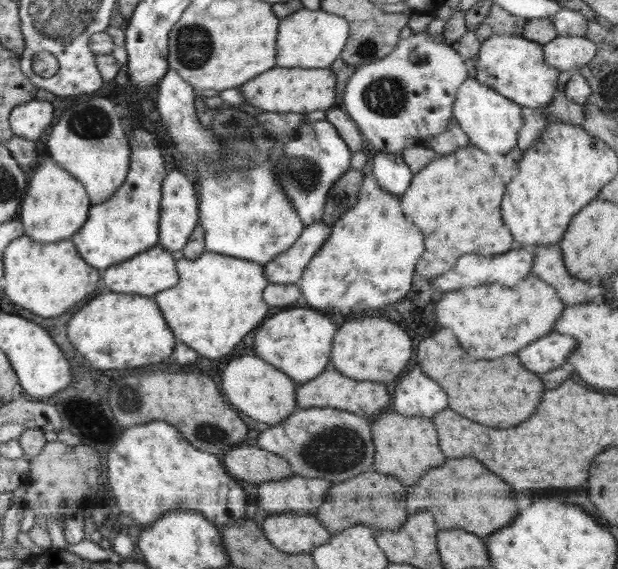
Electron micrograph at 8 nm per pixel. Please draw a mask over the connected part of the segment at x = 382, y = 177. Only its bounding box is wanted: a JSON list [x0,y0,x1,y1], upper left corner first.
[372,152,414,197]

